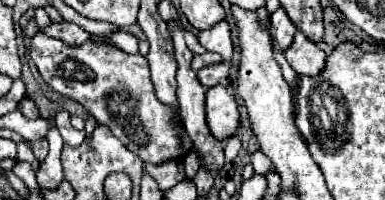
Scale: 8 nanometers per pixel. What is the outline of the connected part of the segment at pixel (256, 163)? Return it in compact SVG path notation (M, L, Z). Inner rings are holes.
M257 149L257 151L253 153L253 157L251 157L251 165L253 165L255 173L257 173L257 175L263 175L263 177L269 175L271 171L275 171L271 159L269 159L261 149Z

